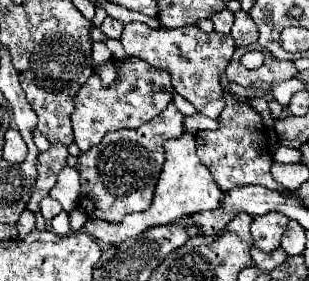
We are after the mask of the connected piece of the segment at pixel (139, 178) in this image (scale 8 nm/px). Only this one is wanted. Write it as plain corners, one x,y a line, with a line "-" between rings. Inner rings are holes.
169,104
161,116
139,126
137,130
117,130
105,134
101,144
87,152
81,152
77,170
81,172
81,196
79,208
89,218
99,218
105,222
121,222
127,214
143,212
151,206
155,186
165,162
163,142
169,138
179,138
185,132
185,116
175,104
-
149,158
151,166
149,168

